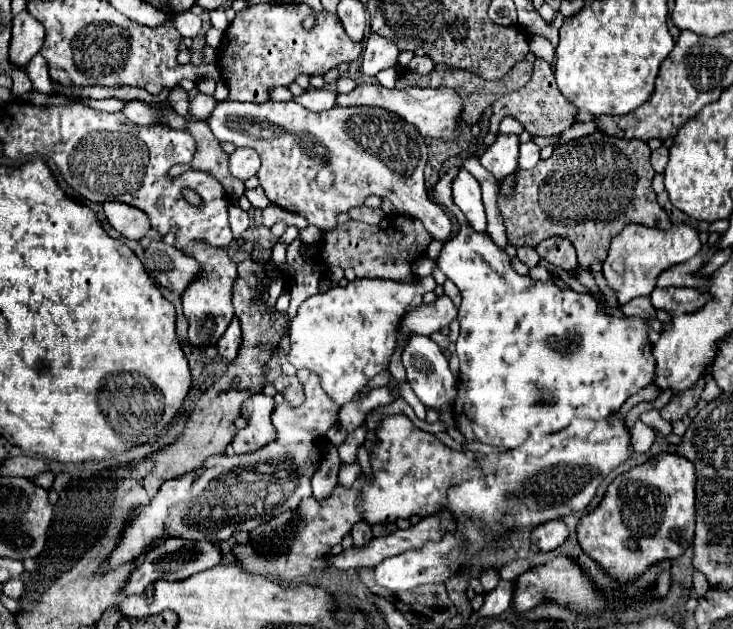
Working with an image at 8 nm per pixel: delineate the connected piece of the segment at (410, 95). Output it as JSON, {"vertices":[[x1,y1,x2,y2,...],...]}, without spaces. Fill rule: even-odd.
{"vertices":[[362,84,356,86,350,94,338,94,338,106,376,106,388,112,398,114,408,124,416,126,424,138,440,138,450,142,460,136,460,96,452,88,404,88,404,90,388,90,378,84]]}

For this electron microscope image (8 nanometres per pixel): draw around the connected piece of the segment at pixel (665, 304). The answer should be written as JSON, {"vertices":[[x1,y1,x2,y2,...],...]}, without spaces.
{"vertices":[[670,286,670,288,656,288,650,294,650,300,652,300,654,308,666,310,670,314,680,316,680,314,702,310,704,304,708,300,712,300,712,296,706,294,706,292,700,292,696,288,676,288,676,286]]}

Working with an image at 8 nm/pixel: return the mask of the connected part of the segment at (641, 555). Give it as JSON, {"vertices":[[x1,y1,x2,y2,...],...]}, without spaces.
{"vertices":[[672,452,656,454,648,462,634,466,632,470,616,476,606,488,606,494,602,502,596,506,596,510,584,514,578,522,576,532,582,550,600,566,604,566,610,574,620,576,618,578,620,582,628,582,630,578,636,578,640,572,644,572,648,566,656,562,682,556,684,550,694,540,694,520,696,520,694,486,696,486,696,472,692,462]]}

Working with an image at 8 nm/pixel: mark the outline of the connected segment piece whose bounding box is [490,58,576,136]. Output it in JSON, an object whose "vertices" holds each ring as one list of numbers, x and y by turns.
{"vertices":[[540,58,534,62,534,72,532,72,532,78,528,80,528,84,516,92,504,94,500,100,494,102,492,108,494,108,494,114,490,118,490,132,492,134,498,134,498,126,504,116,512,116,512,118,520,120,532,136,542,136,542,134,544,136,558,136,576,122,576,108,560,94,556,82,554,82,552,66]]}

